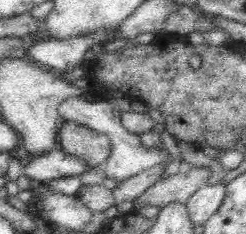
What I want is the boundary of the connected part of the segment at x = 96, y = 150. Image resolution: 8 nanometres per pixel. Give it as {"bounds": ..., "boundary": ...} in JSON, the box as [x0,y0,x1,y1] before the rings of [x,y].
{"bounds":[56,120,111,168],"boundary":[[[71,120],[60,122],[56,141],[63,152],[83,160],[91,168],[102,167],[111,153],[107,136]]]}

